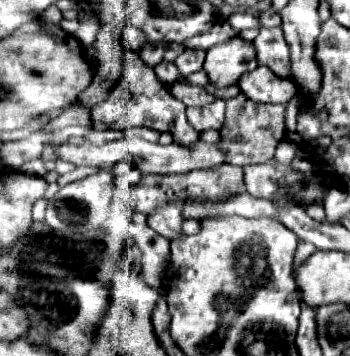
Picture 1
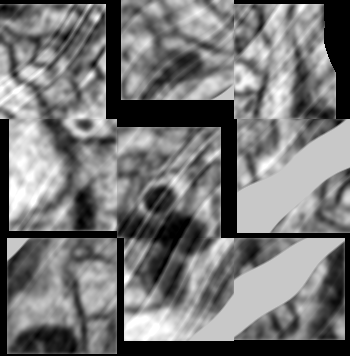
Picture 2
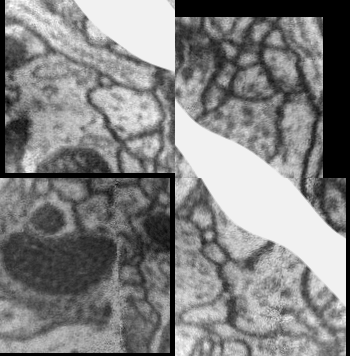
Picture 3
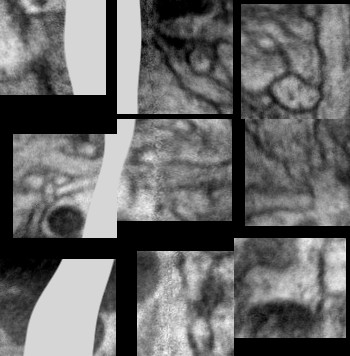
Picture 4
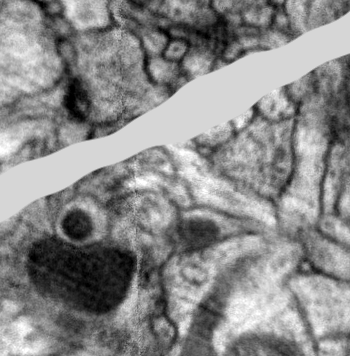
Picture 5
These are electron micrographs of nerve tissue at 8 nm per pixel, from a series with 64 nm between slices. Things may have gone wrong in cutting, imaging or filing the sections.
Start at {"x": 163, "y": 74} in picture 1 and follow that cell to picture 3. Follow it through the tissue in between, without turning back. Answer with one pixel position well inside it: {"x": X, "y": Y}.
{"x": 338, "y": 209}

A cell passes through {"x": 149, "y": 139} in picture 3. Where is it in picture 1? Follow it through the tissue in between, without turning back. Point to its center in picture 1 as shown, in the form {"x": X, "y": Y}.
{"x": 307, "y": 342}

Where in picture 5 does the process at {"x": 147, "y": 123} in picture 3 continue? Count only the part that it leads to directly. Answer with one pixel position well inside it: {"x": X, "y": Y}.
{"x": 332, "y": 309}

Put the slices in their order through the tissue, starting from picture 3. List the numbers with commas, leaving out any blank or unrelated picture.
3, 5, 2, 4, 1

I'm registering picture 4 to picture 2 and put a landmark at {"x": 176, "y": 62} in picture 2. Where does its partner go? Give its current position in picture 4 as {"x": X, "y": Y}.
{"x": 219, "y": 206}

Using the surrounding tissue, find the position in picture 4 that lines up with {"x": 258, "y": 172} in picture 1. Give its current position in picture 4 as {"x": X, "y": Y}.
{"x": 298, "y": 165}

